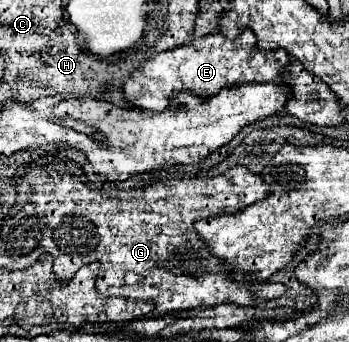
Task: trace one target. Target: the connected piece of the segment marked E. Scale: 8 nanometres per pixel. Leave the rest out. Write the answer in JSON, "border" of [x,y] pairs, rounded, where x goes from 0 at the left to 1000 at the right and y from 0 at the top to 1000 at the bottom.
{"border":[[[699,85],[676,114],[653,114],[648,102],[613,96],[550,114],[527,132],[464,149],[430,167],[424,178],[407,178],[401,196],[355,237],[350,278],[384,313],[476,319],[476,295],[487,289],[487,272],[510,272],[510,266],[550,266],[562,278],[607,284],[648,249],[728,243],[728,237],[808,243],[797,213],[825,184],[831,184],[831,161],[814,143],[751,155],[734,137],[734,108],[716,85]]]}

